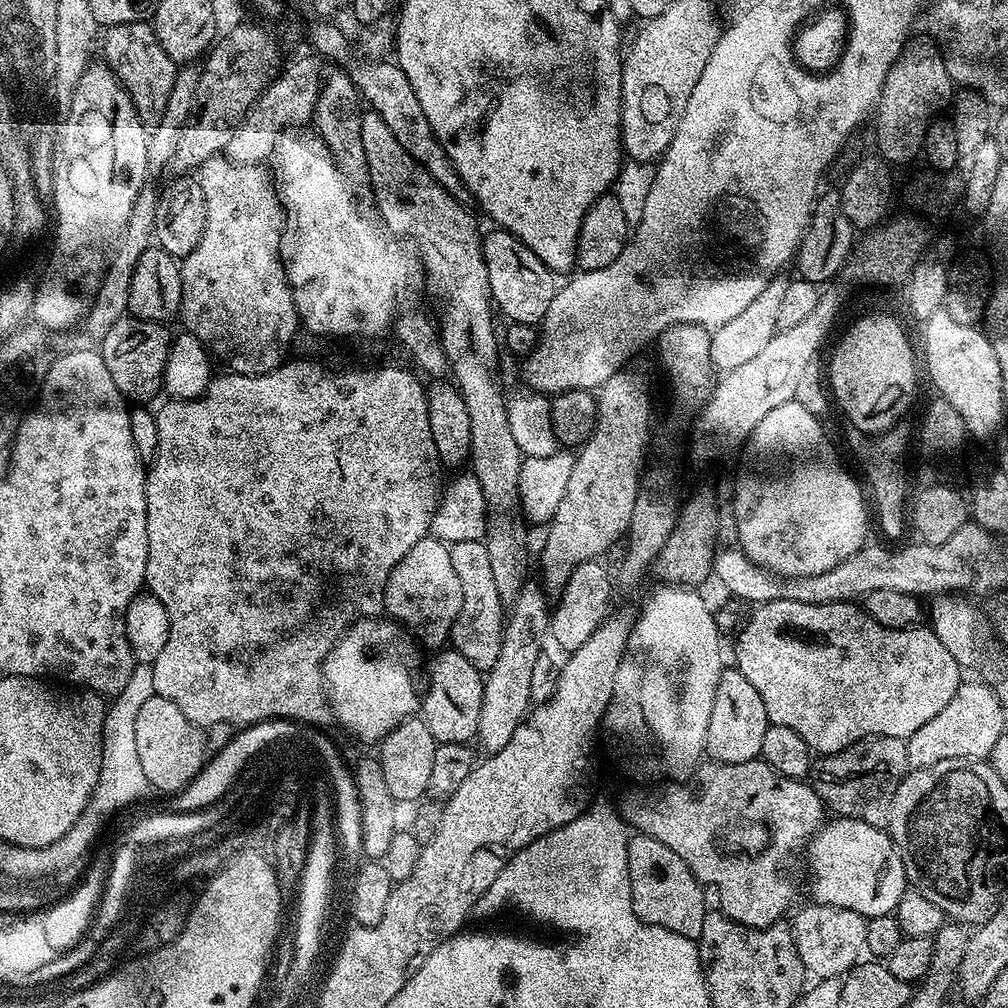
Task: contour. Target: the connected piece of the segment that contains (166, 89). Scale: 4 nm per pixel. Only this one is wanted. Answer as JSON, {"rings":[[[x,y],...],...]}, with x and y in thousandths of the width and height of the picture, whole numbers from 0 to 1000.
{"rings":[[[138,20],[137,22],[125,22],[124,24],[112,24],[106,29],[105,35],[101,40],[101,50],[103,46],[103,56],[106,66],[111,68],[111,72],[119,79],[119,84],[129,93],[133,101],[133,109],[137,117],[143,122],[144,128],[150,129],[161,121],[161,113],[165,113],[165,101],[169,97],[169,88],[173,85],[173,77],[177,70],[177,64],[161,50],[157,42],[155,32],[152,30],[150,23]]]}

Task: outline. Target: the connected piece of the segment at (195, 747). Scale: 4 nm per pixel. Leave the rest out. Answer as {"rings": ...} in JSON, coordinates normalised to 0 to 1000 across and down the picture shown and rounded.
{"rings":[[[152,688],[137,704],[134,735],[137,740],[137,753],[141,756],[148,779],[159,786],[176,788],[201,764],[207,749],[203,734],[203,723],[197,722],[169,692]]]}

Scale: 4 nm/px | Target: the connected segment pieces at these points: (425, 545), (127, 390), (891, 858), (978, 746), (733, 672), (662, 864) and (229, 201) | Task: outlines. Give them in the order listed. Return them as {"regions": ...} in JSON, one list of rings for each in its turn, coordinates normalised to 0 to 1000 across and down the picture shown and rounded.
{"regions":[[[[423,531],[387,565],[381,607],[404,624],[410,636],[418,635],[428,645],[437,645],[445,638],[454,605],[458,605],[458,576],[446,558],[446,543],[430,531]]],[[[130,312],[124,313],[122,317],[113,319],[109,327],[103,332],[97,348],[103,355],[105,367],[109,367],[109,375],[113,383],[119,388],[119,392],[127,399],[151,399],[155,392],[160,392],[163,384],[163,368],[167,358],[167,349],[171,346],[172,334],[167,333],[167,329],[162,320],[153,317],[138,317]]],[[[838,810],[822,813],[806,829],[805,845],[805,892],[811,897],[847,903],[858,911],[883,909],[902,880],[895,851],[885,838],[885,830],[878,822],[859,815]]],[[[967,673],[957,674],[950,681],[946,692],[942,692],[942,697],[936,704],[931,704],[931,708],[927,708],[927,712],[923,712],[919,720],[911,720],[911,724],[907,724],[907,728],[900,731],[902,763],[927,760],[927,756],[939,754],[979,754],[982,744],[986,744],[986,736],[990,736],[992,729],[998,725],[996,710],[998,703],[992,699],[981,679],[975,679]]],[[[719,662],[708,685],[708,700],[704,703],[704,718],[698,737],[699,747],[712,758],[744,756],[753,751],[756,731],[759,730],[762,720],[760,700],[756,700],[752,685],[748,685],[748,681],[740,677],[740,669],[736,669],[733,663]]],[[[628,828],[623,835],[623,870],[629,907],[633,907],[635,913],[664,921],[678,929],[693,930],[700,904],[699,882],[685,859],[681,859],[665,839],[657,839],[653,831]]],[[[219,153],[200,161],[196,178],[204,196],[204,224],[196,244],[192,244],[179,262],[181,300],[177,313],[180,318],[183,316],[182,328],[199,337],[217,360],[219,357],[226,361],[226,369],[241,373],[271,369],[283,360],[294,325],[296,329],[290,286],[286,283],[284,266],[280,261],[278,226],[280,230],[284,211],[274,192],[271,176],[267,168],[257,162],[233,163],[225,154]]]]}

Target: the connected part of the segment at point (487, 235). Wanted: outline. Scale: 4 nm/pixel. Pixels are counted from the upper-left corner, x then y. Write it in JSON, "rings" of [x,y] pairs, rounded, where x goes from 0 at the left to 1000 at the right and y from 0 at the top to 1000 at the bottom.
{"rings":[[[499,228],[481,229],[478,234],[478,252],[482,260],[484,273],[484,292],[489,303],[501,313],[501,318],[535,322],[540,316],[542,308],[546,308],[546,300],[554,285],[553,275],[512,234]]]}

